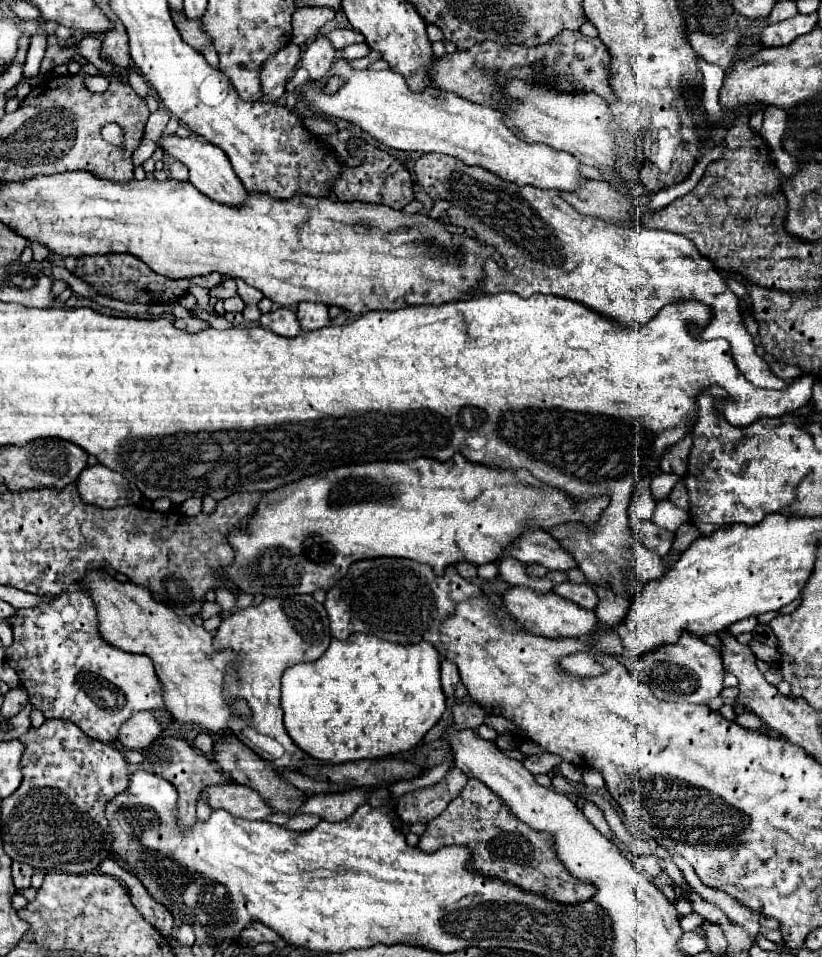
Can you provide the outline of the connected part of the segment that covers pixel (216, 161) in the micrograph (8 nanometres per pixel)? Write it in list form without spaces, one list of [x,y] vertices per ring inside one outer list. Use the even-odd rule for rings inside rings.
[[[162,133],[160,135],[160,143],[162,149],[168,157],[184,163],[190,169],[190,183],[200,189],[204,195],[212,197],[214,201],[220,201],[224,205],[240,205],[244,193],[244,185],[242,181],[236,177],[226,153],[220,147],[214,147],[212,143],[200,139],[200,137],[178,137],[178,135],[168,135]]]

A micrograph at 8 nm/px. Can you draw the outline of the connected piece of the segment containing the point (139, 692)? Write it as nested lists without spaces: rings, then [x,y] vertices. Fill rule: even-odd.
[[[66,591],[52,603],[32,609],[18,609],[18,613],[10,619],[14,643],[6,649],[6,663],[18,673],[22,687],[30,695],[30,703],[34,705],[34,709],[42,711],[46,719],[68,719],[76,723],[88,737],[102,743],[112,743],[116,741],[120,727],[134,713],[142,709],[158,709],[164,705],[164,701],[150,657],[126,653],[106,643],[100,637],[96,615],[96,605],[84,591]]]

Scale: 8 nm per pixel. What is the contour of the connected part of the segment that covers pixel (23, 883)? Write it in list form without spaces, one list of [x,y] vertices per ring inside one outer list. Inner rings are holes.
[[[14,861],[12,863],[12,877],[14,877],[14,885],[16,889],[22,889],[22,887],[30,887],[30,877],[32,877],[34,869],[26,863],[20,863],[20,861]]]

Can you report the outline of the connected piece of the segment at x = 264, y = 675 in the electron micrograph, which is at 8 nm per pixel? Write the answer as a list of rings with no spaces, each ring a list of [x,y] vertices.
[[[296,595],[296,603],[282,603],[282,599],[266,597],[260,605],[250,605],[224,617],[214,633],[214,639],[218,649],[232,649],[244,661],[242,665],[238,663],[228,671],[230,677],[226,695],[230,699],[246,699],[252,709],[252,719],[248,725],[284,745],[284,757],[276,759],[276,767],[296,769],[304,753],[284,729],[284,713],[280,707],[280,677],[288,667],[304,661],[314,661],[328,649],[332,637],[328,629],[326,609],[312,595]]]

